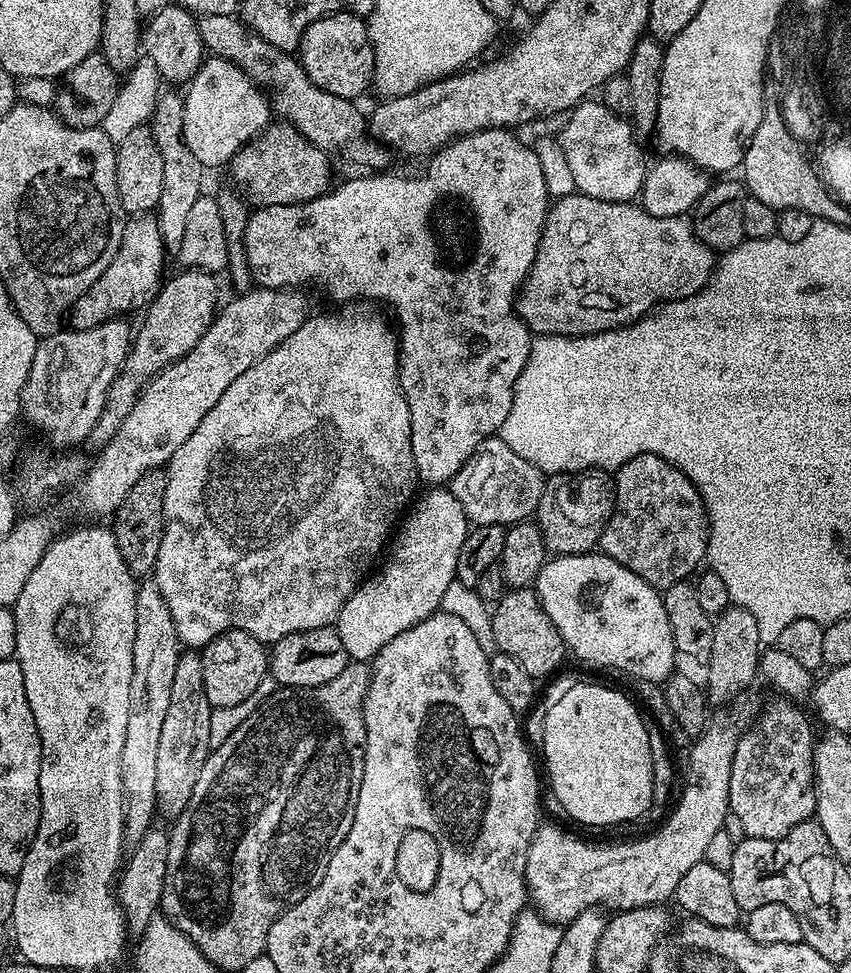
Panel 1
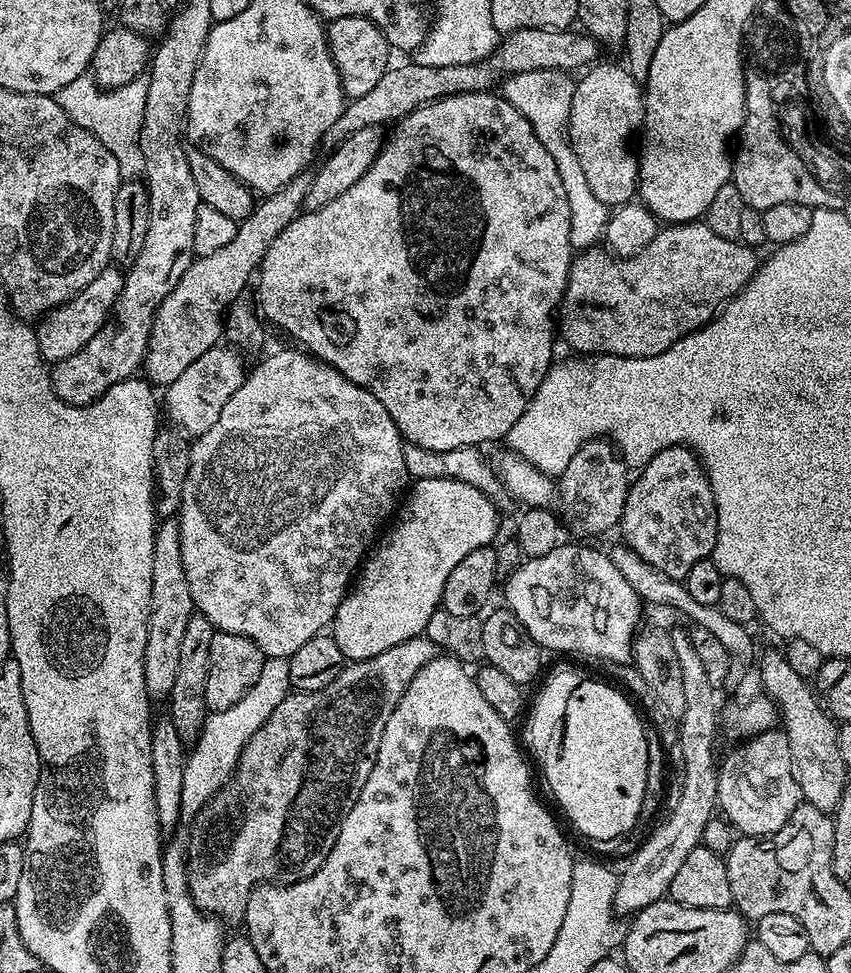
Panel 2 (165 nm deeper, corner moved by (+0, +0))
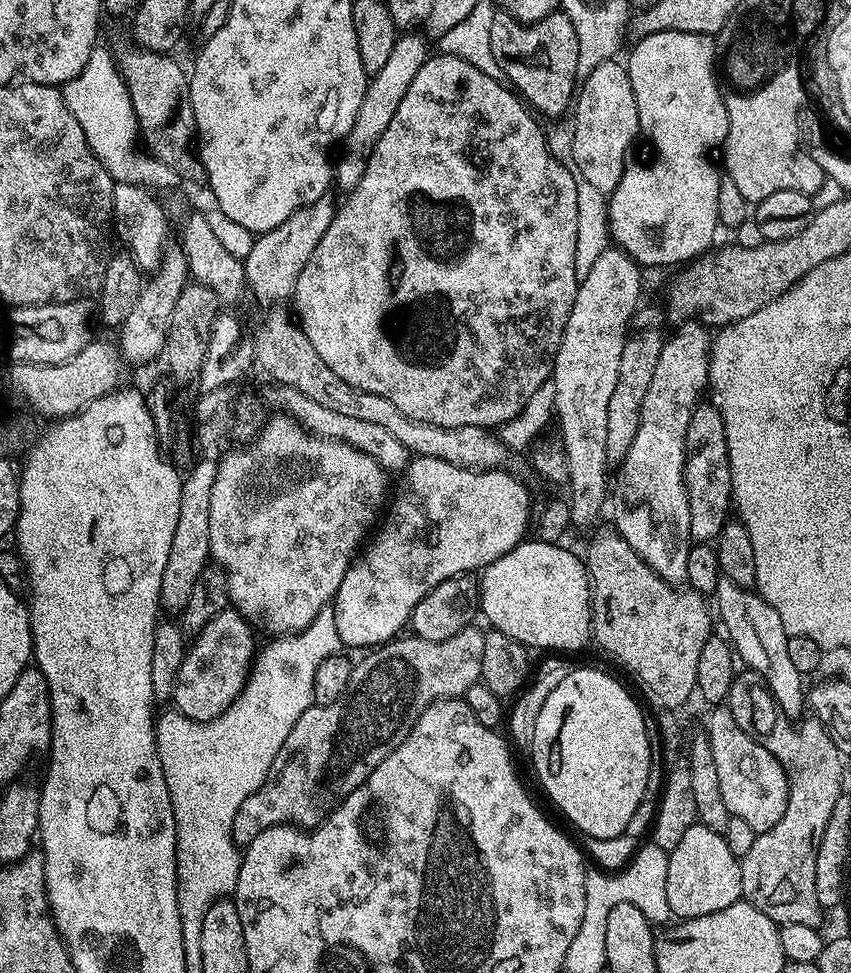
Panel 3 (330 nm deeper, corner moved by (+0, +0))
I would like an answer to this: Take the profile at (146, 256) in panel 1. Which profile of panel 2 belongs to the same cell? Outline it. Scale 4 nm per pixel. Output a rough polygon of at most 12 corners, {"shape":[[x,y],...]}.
{"shape":[[104,268],[74,298],[39,317],[40,354],[55,362],[98,334],[125,273]]}

